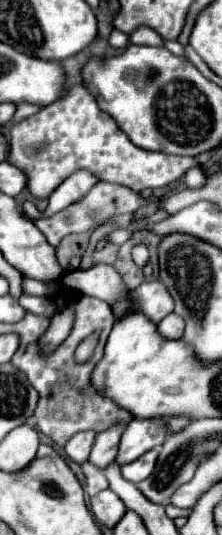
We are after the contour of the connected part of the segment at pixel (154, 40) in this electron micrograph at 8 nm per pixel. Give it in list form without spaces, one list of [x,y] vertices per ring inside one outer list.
[[[138,26],[130,34],[130,44],[144,44],[144,46],[162,46],[162,38],[148,26]]]

